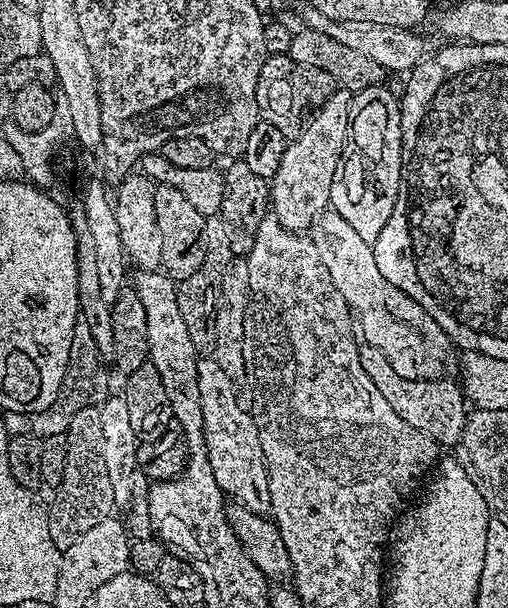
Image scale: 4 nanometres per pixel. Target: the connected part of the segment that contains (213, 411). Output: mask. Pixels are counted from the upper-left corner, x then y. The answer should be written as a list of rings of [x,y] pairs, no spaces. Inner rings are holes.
[[[200,358],[196,361],[196,382],[200,405],[202,406],[202,426],[204,427],[204,449],[207,452],[214,482],[218,482],[221,492],[229,501],[254,513],[267,513],[272,507],[268,489],[268,464],[264,461],[264,451],[260,445],[260,435],[256,423],[247,411],[240,409],[234,382],[218,366],[214,358]]]

